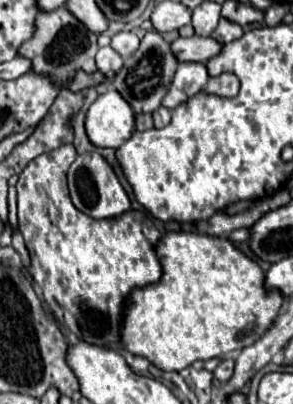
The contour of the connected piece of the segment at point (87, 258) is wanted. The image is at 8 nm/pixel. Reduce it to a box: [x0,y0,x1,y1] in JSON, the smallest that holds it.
[17,143,163,347]

